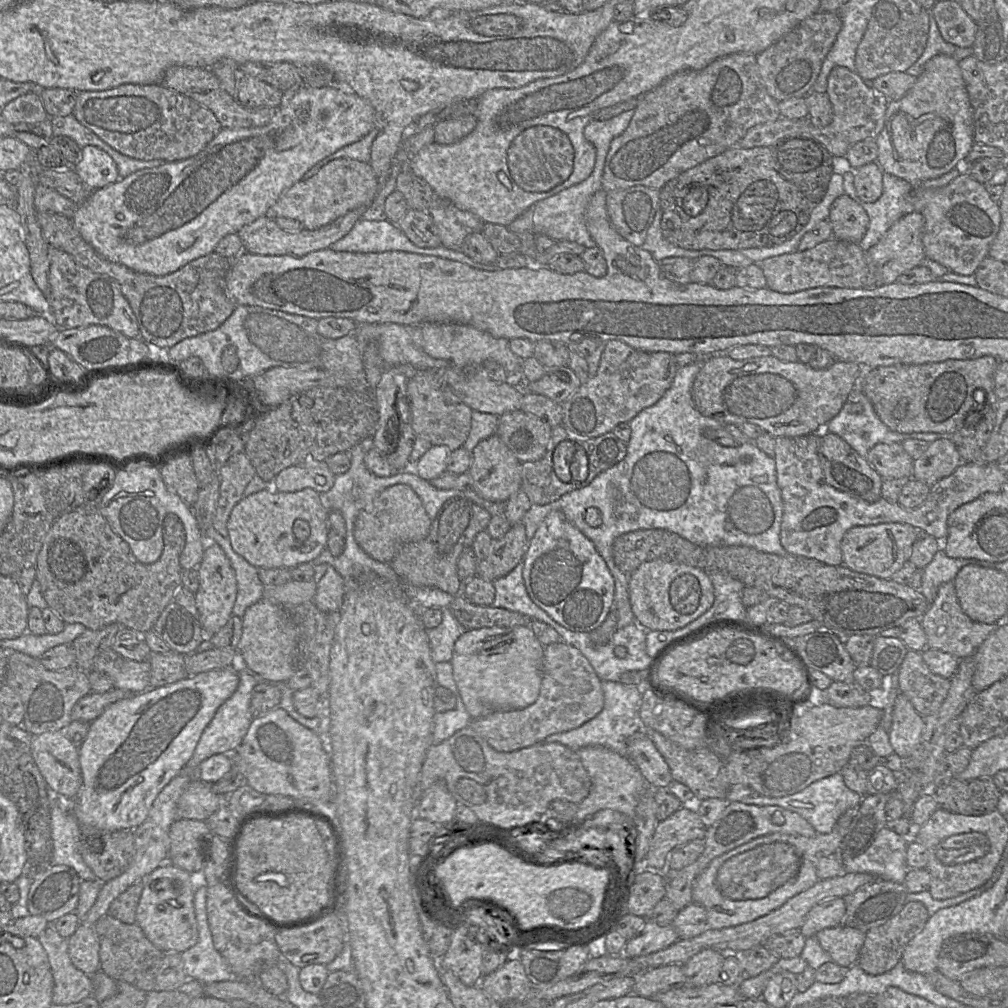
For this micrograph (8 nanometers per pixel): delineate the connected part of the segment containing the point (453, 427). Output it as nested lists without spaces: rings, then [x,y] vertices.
[[[418,370],[407,380],[406,397],[415,435],[426,439],[432,446],[445,446],[451,452],[463,447],[471,426],[472,410],[465,404],[451,404],[444,399],[441,374],[442,371],[437,370]]]

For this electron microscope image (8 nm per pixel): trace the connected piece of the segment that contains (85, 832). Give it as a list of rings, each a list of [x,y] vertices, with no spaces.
[[[80,826],[79,852],[102,883],[126,871],[134,849],[132,830],[105,831],[92,826]]]

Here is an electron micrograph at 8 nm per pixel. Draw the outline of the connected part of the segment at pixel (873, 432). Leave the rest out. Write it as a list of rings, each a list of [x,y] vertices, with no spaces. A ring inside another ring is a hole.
[[[854,389],[839,413],[824,426],[822,431],[836,434],[862,457],[866,458],[869,450],[878,443],[902,443],[907,439],[918,439],[932,443],[943,437],[950,437],[938,433],[904,434],[891,431],[882,423],[872,404],[867,402],[864,402],[861,413],[850,413],[849,405],[854,403],[855,394]]]

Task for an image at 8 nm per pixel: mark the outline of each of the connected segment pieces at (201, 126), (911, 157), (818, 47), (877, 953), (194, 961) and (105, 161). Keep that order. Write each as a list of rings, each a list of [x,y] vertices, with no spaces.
[[[124,84],[105,91],[79,92],[72,115],[113,149],[137,160],[188,159],[222,129],[210,110],[162,84]]]
[[[938,54],[933,56],[930,60],[927,61],[927,63],[924,66],[923,72],[917,77],[916,82],[909,89],[909,91],[901,99],[888,102],[883,128],[877,135],[875,140],[878,147],[878,155],[876,162],[880,165],[883,172],[889,173],[895,177],[903,179],[912,185],[918,185],[923,181],[938,178],[948,173],[955,167],[963,167],[967,155],[974,144],[973,112],[969,101],[968,93],[965,87],[965,83],[962,78],[961,69],[959,67],[958,61],[953,56],[948,56],[945,54]]]
[[[819,11],[757,54],[759,75],[769,95],[780,102],[805,97],[813,91],[822,63],[841,29],[842,21],[837,12]]]
[[[919,901],[906,902],[901,911],[881,926],[865,933],[865,941],[856,964],[869,975],[881,975],[893,969],[902,958],[906,945],[923,929],[929,912]]]
[[[196,882],[194,908],[198,925],[198,942],[181,953],[185,975],[204,984],[233,979],[233,973],[215,949],[207,917],[207,889]]]
[[[95,146],[82,148],[81,159],[73,169],[83,183],[93,191],[120,179],[114,160]]]

